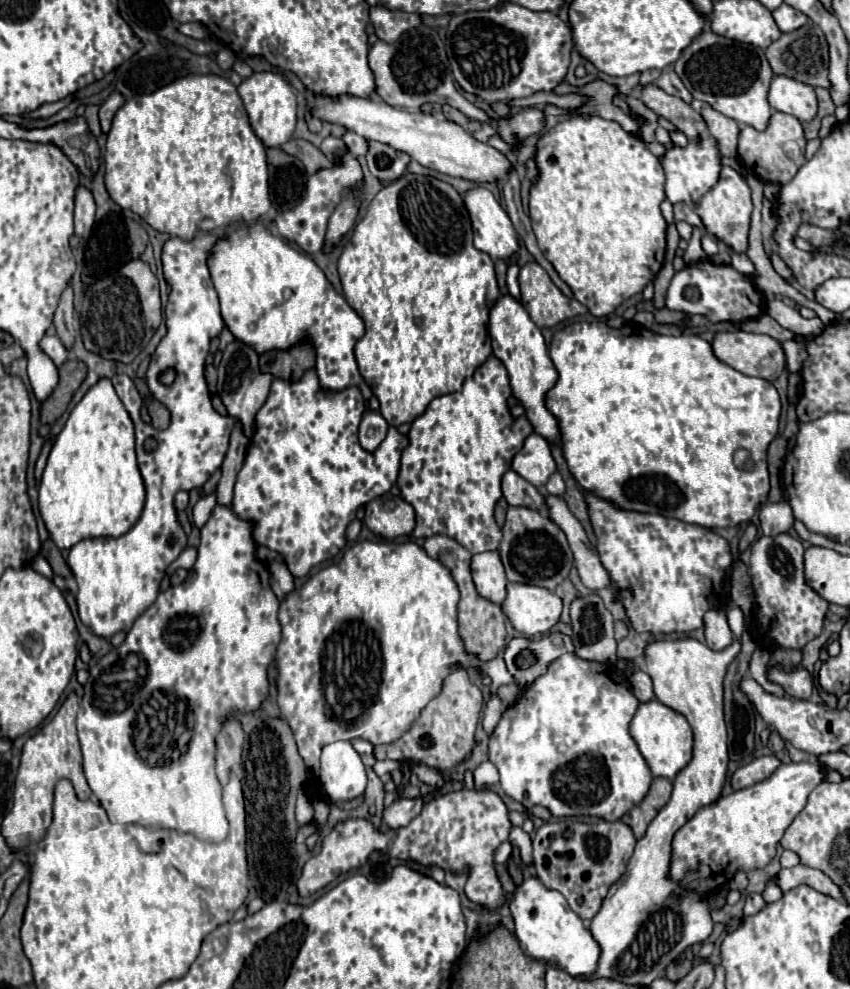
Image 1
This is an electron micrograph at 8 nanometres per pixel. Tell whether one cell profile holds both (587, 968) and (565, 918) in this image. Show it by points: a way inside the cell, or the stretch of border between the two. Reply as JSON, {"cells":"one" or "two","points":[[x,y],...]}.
{"cells":"one","points":[[565,928]]}

